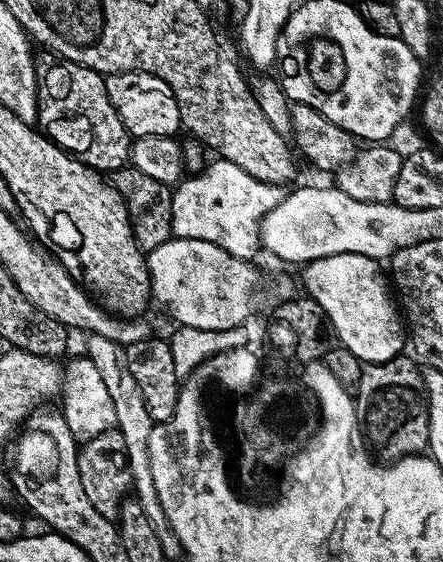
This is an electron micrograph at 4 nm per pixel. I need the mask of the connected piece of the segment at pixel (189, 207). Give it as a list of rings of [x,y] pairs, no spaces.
[[[217,157],[210,160],[200,172],[184,178],[175,188],[172,199],[172,229],[176,238],[211,241],[233,256],[250,258],[260,248],[260,230],[263,216],[282,203],[286,188],[278,183],[267,183],[251,177],[239,165]]]

